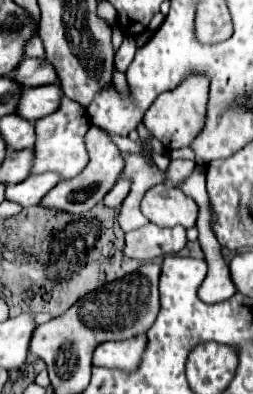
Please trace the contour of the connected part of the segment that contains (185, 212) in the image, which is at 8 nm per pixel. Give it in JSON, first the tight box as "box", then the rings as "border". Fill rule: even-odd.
{"box":[141,185,197,229],"border":[[[157,185],[145,193],[141,201],[143,215],[159,227],[175,227],[183,225],[185,229],[195,227],[197,205],[191,197],[187,197],[177,187]]]}

